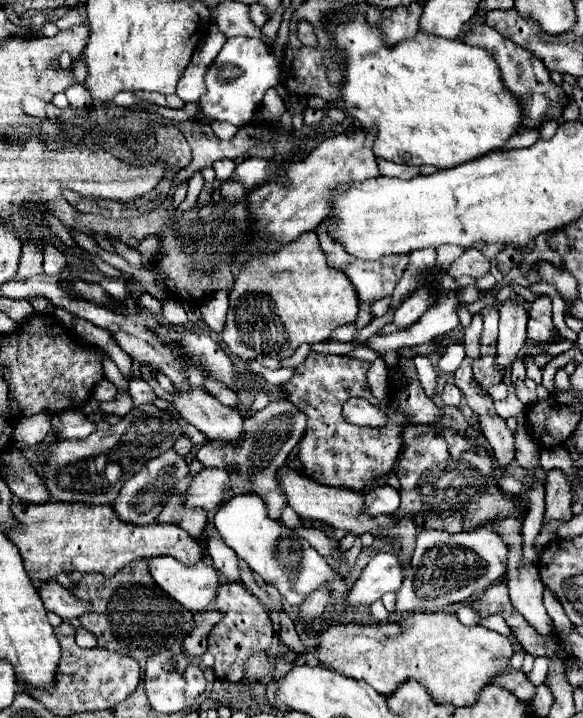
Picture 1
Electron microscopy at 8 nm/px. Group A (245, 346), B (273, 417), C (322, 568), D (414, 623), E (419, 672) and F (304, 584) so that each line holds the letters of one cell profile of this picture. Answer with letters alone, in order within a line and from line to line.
A
B
C F
D E

